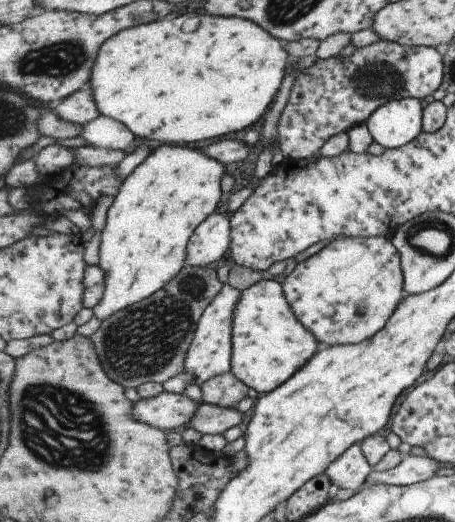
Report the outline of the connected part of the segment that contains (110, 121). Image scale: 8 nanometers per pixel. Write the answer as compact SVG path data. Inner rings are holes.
M102 114L85 124L81 137L87 146L110 148L110 150L128 150L136 142L136 135L126 124Z

